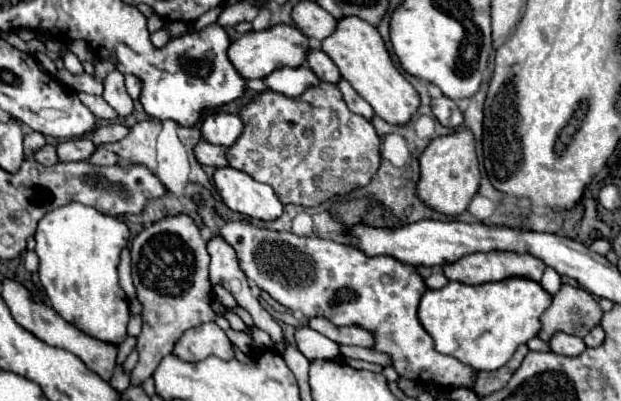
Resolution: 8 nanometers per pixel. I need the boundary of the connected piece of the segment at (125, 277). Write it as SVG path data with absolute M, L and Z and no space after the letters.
M129 249L121 251L121 263L119 263L119 285L125 291L129 299L135 297L135 287L131 283L131 255Z

